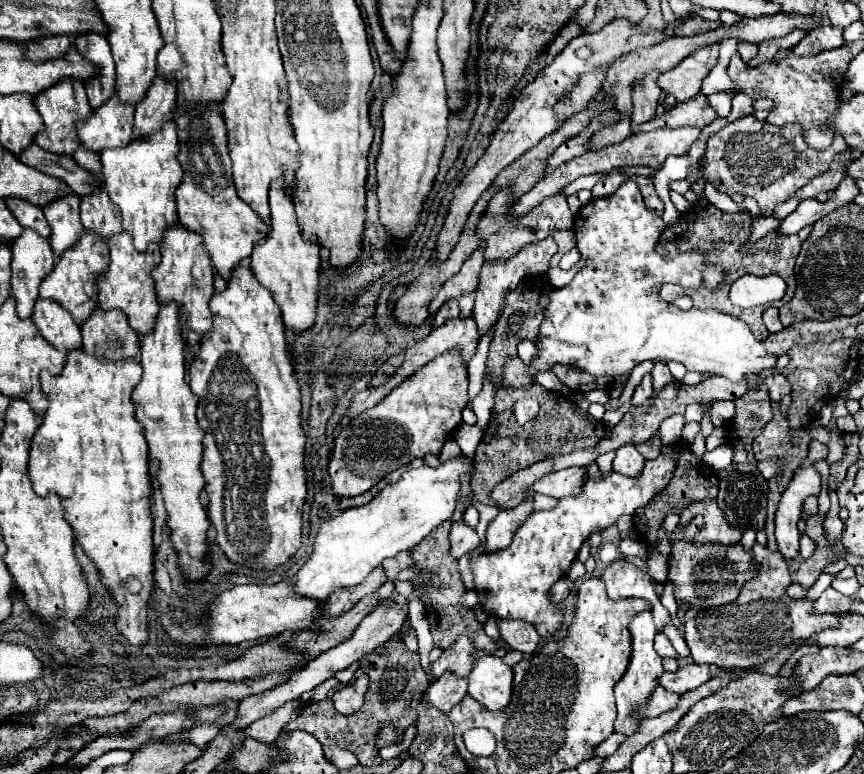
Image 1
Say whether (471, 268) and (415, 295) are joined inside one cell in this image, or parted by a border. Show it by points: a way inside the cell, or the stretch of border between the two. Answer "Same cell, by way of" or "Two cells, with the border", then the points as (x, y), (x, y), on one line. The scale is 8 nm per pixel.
Two cells, with the border (431, 315), (429, 313), (430, 304), (438, 295), (440, 288), (461, 270), (464, 262), (479, 247), (482, 247)

